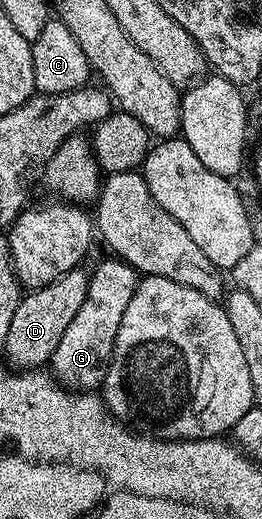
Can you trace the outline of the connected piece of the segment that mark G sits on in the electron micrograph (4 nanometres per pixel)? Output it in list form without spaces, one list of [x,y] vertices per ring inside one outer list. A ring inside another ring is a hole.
[[[114,256],[107,258],[95,271],[90,271],[85,304],[69,320],[69,328],[65,328],[65,336],[61,336],[61,344],[57,344],[57,352],[53,352],[49,363],[55,381],[71,391],[95,392],[102,387],[117,328],[121,328],[121,316],[125,316],[125,308],[139,286],[140,275],[129,263]]]

